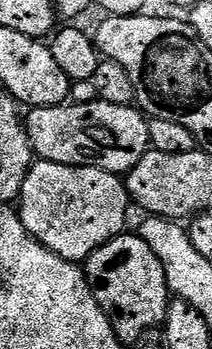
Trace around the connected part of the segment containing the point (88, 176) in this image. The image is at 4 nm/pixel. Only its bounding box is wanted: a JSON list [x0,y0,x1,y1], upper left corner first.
[19,159,131,265]

